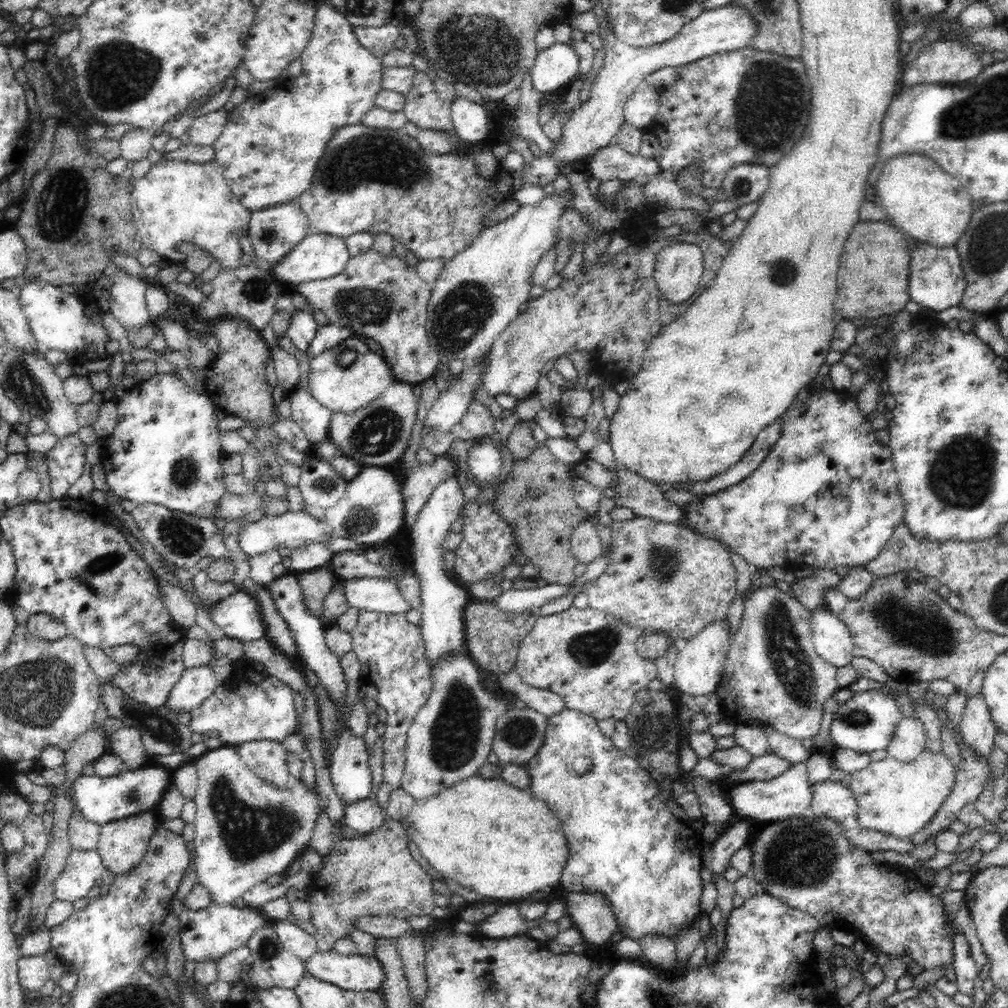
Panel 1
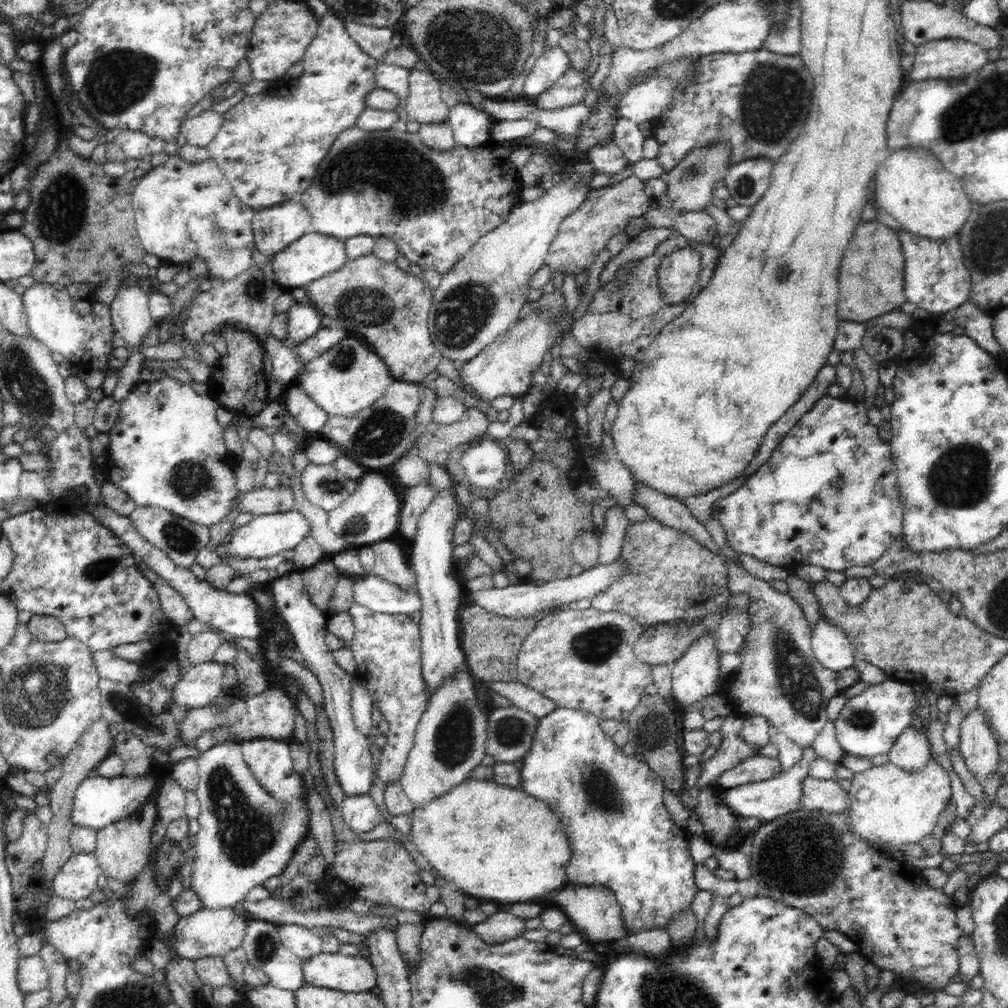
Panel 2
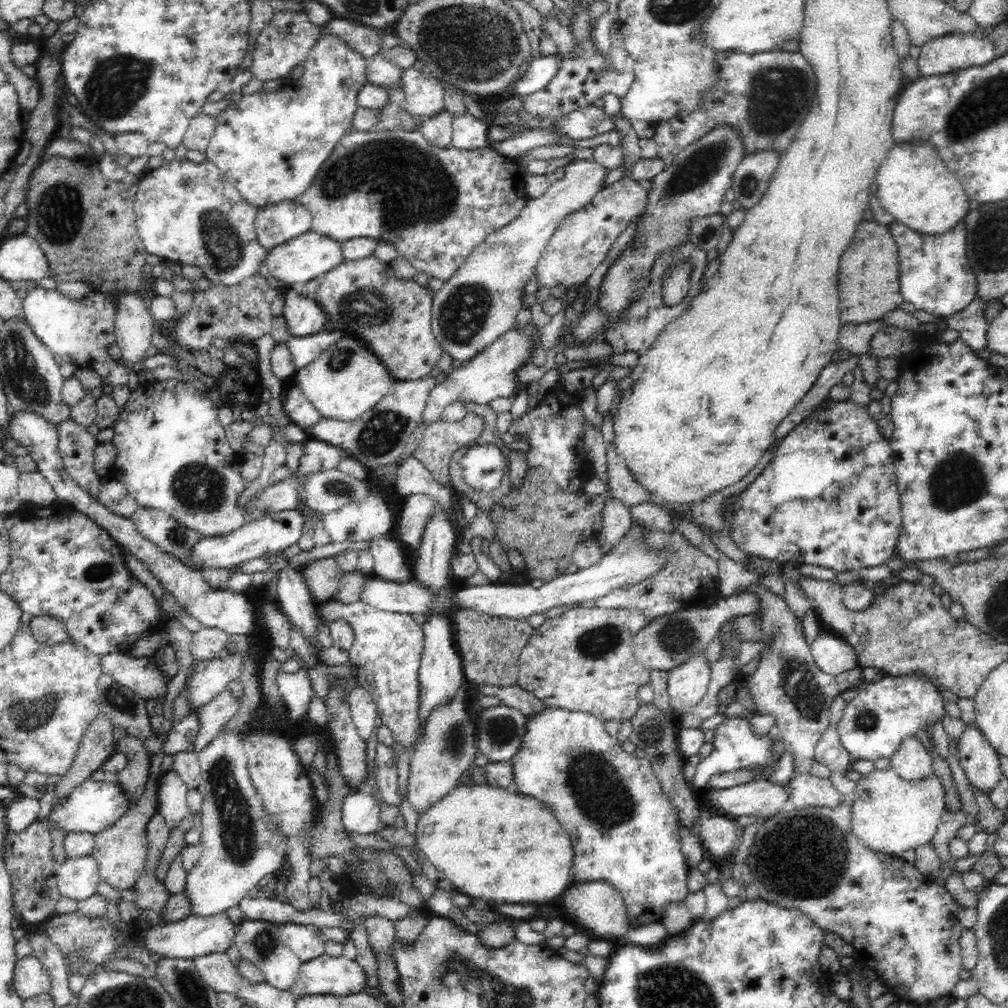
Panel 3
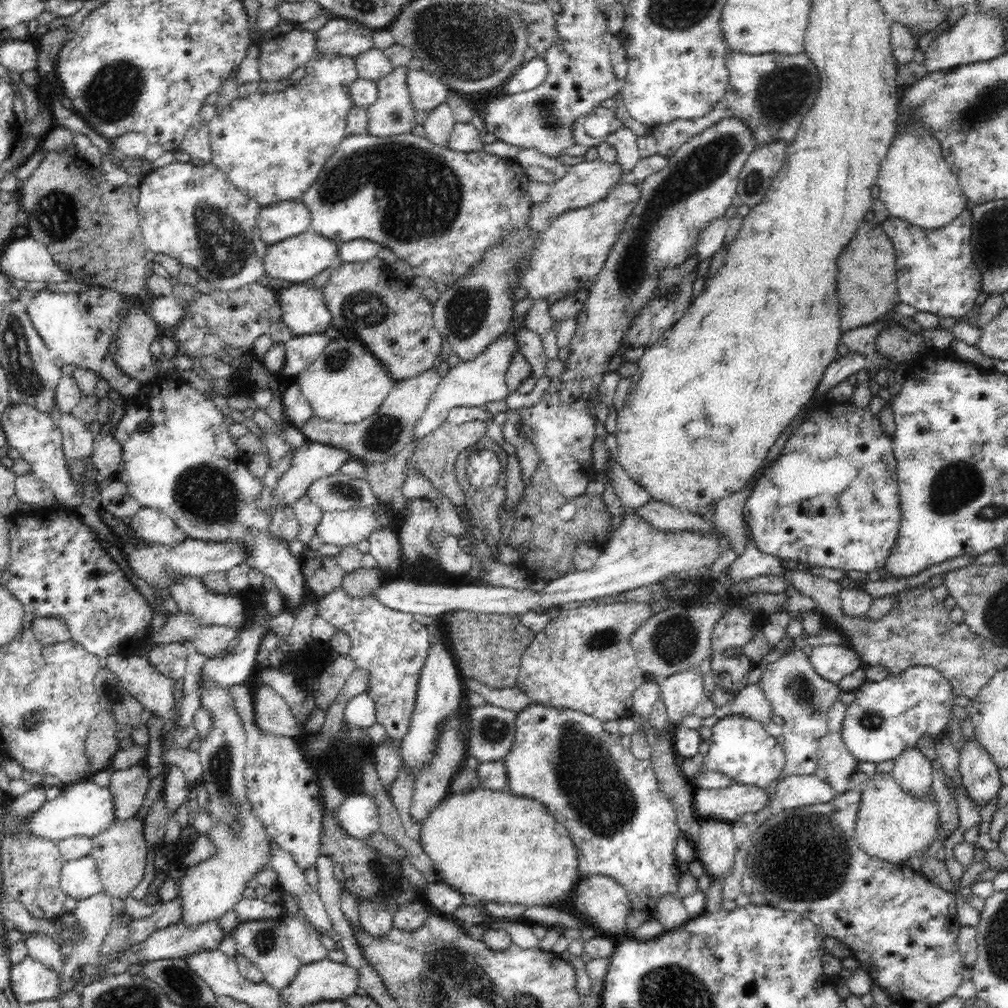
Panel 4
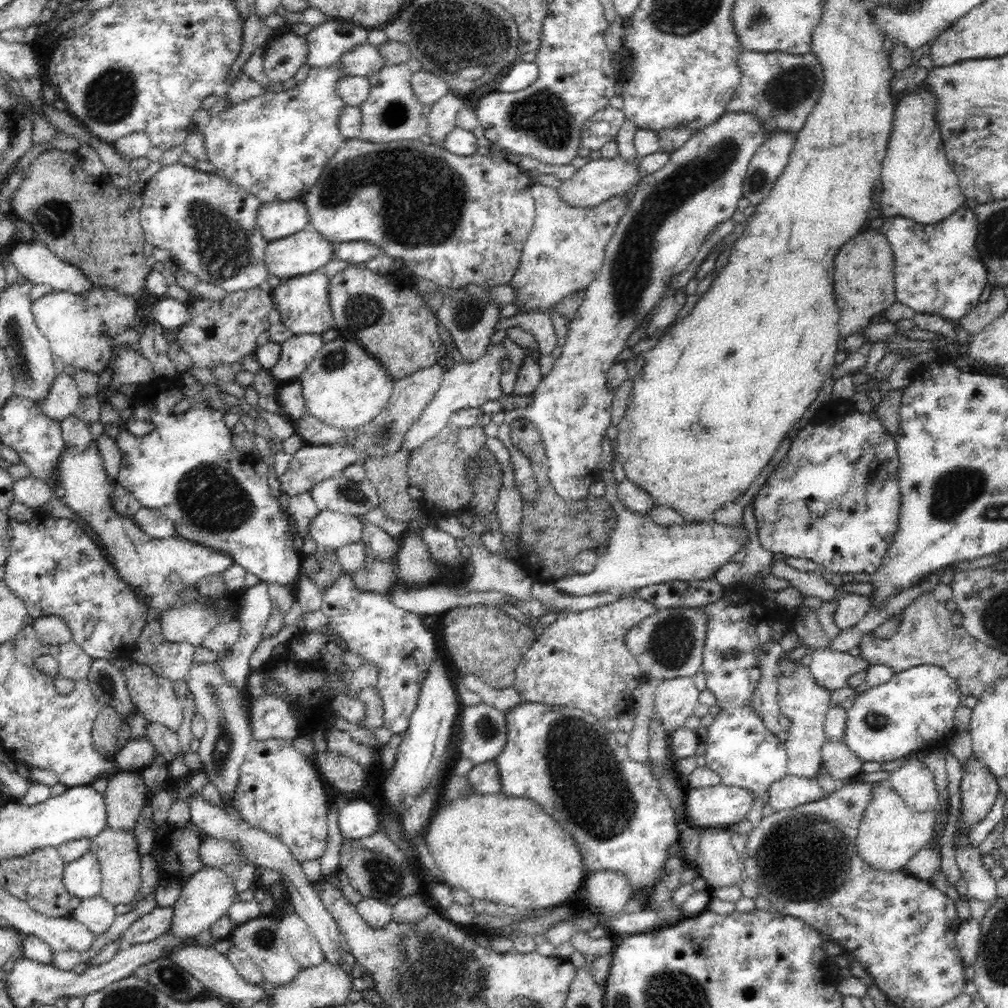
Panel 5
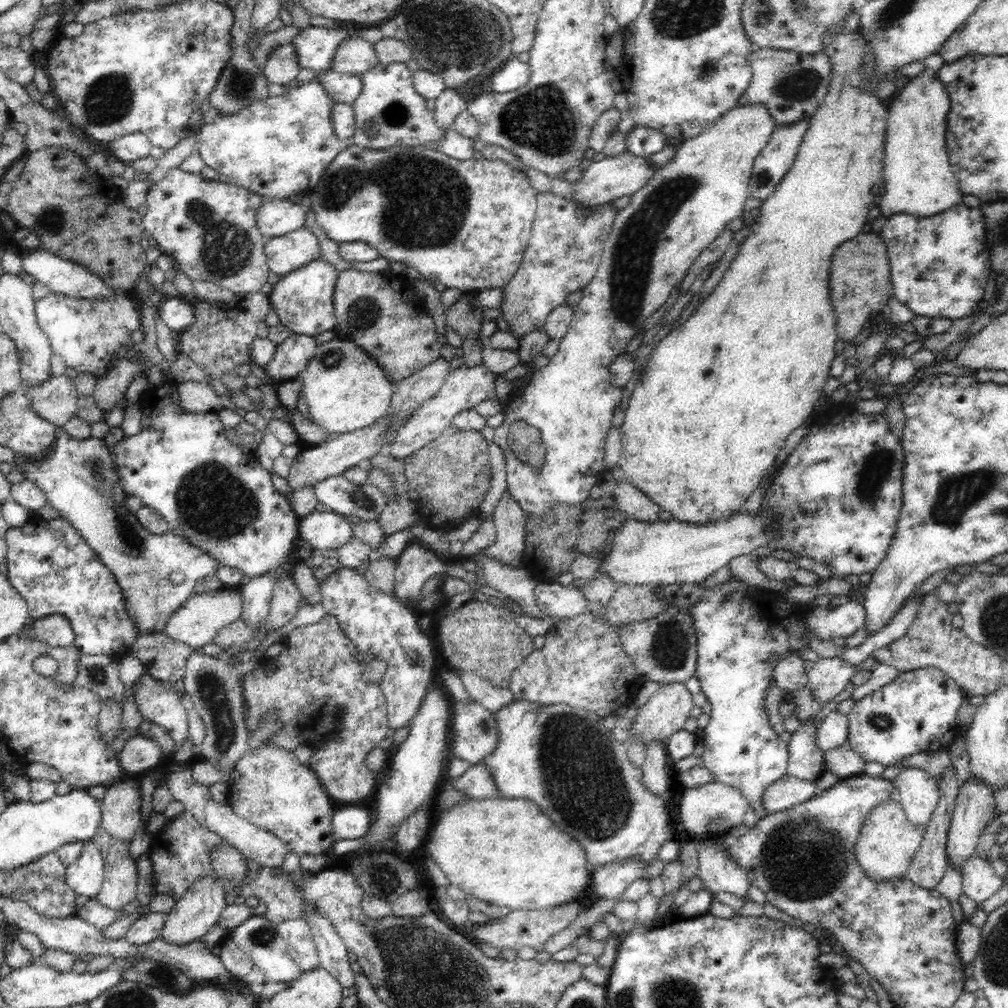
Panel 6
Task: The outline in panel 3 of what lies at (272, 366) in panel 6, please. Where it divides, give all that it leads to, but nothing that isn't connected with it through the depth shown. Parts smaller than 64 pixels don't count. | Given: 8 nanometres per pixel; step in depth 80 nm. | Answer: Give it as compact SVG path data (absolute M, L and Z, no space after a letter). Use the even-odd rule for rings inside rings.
M323 329L320 332L303 337L291 336L287 345L290 349L295 369L300 370L314 362L315 359L318 359L322 355L324 350L342 337L342 332L337 329L331 332Z

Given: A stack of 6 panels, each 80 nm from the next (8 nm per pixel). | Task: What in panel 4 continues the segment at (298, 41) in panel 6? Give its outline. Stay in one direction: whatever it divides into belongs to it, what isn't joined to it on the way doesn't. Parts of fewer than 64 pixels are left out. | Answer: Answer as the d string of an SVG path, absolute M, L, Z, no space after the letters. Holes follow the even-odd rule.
M330 17L322 28L313 31L314 53L357 57L374 47L375 31L354 21Z

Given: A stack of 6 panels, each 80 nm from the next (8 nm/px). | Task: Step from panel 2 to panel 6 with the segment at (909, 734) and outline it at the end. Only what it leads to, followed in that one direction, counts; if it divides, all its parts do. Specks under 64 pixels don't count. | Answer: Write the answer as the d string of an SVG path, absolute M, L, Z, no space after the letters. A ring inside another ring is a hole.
M906 767L892 783L905 817L912 824L927 826L939 803L937 778L921 768Z

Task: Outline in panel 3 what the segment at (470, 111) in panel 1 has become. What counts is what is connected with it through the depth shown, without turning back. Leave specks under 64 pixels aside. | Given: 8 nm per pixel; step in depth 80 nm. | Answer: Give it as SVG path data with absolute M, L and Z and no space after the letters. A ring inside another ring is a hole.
M467 112L453 118L452 147L459 150L477 150L490 146L487 118L477 120Z

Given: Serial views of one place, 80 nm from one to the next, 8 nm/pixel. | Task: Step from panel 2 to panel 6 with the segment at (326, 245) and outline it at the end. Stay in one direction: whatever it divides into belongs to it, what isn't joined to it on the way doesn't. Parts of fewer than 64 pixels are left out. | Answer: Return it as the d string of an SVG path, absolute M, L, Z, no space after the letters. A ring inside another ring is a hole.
M305 228L269 238L265 244L265 255L271 272L282 277L290 271L306 266L306 263L315 258L322 257L317 236Z

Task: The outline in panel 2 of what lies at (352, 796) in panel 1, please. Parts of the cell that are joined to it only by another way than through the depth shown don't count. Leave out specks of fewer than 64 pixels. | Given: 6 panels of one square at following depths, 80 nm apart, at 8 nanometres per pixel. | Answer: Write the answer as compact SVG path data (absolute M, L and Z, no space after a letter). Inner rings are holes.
M292 570L288 572L287 574L283 575L282 577L278 577L276 582L272 583L272 588L274 589L274 592L272 592L271 596L273 597L274 603L275 603L275 609L277 610L277 613L280 614L281 618L283 619L283 622L286 624L286 627L288 628L290 635L292 635L292 639L294 640L294 646L296 646L300 652L302 652L304 659L305 659L305 664L307 664L308 670L311 670L319 679L320 685L322 686L322 691L324 691L324 706L325 706L325 713L326 716L328 717L328 720L330 721L331 727L333 728L333 735L334 735L334 766L335 766L335 771L336 775L338 775L338 781L340 781L340 787L342 787L342 791L346 793L346 796L358 796L358 795L368 795L369 790L372 786L372 755L370 755L370 749L369 745L370 742L365 737L362 733L358 732L358 729L356 729L356 725L353 723L353 716L351 713L351 688L354 681L354 677L350 676L350 673L347 673L341 666L338 666L336 664L336 661L334 660L332 650L331 648L326 644L325 636L328 633L327 630L327 620L328 616L326 614L322 614L321 610L318 610L318 607L314 606L314 604L311 602L310 596L308 595L308 592L306 591L306 586L303 584L303 579L301 576L300 571L297 570Z

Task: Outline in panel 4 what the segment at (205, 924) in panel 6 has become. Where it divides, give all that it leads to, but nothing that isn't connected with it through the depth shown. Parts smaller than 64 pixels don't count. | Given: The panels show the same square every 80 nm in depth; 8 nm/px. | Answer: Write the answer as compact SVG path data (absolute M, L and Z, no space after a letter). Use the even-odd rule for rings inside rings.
M204 679L201 683L198 693L202 691L202 694L196 704L209 711L211 729L200 742L197 753L203 766L200 784L207 788L209 794L206 808L216 819L215 828L207 833L216 845L216 853L208 860L187 868L179 878L181 922L188 928L217 920L228 910L234 909L234 905L243 899L244 889L254 880L254 875L264 866L269 866L271 850L278 846L266 833L246 796L244 775L247 736L230 690L221 688L212 679Z

